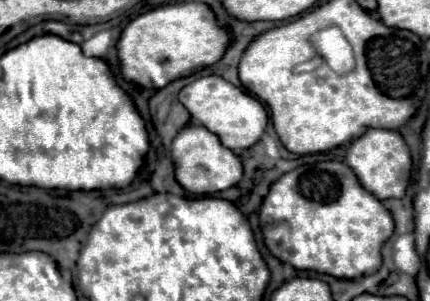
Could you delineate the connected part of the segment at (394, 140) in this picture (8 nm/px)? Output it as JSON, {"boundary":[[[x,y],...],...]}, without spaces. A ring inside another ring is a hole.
{"boundary":[[[379,128],[367,130],[363,136],[355,138],[349,144],[345,162],[355,172],[359,184],[363,184],[363,188],[367,188],[367,192],[371,192],[375,198],[387,200],[387,198],[405,196],[405,188],[407,188],[409,176],[411,176],[411,154],[399,132],[379,130]],[[371,188],[381,188],[381,190],[371,190]]]}

